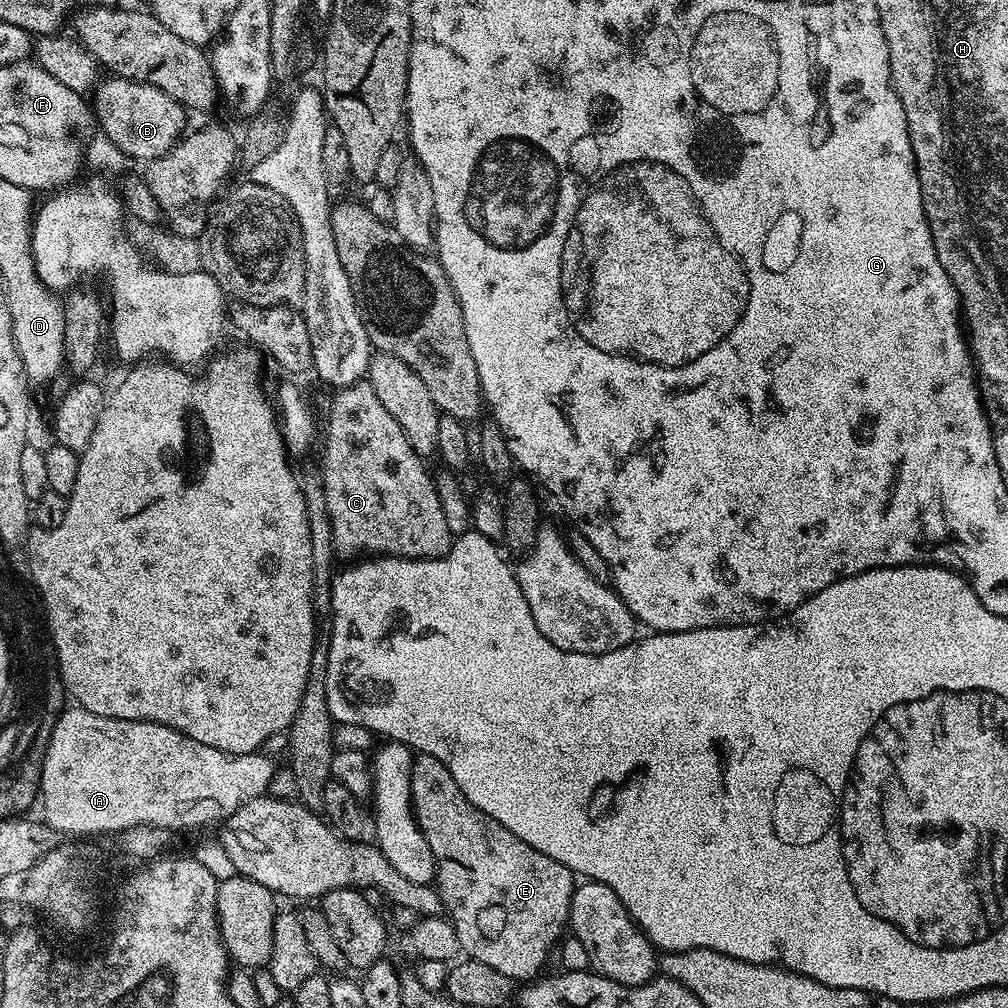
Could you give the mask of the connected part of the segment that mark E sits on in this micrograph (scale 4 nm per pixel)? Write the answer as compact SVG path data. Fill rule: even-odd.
M420 754L413 759L410 794L412 795L412 812L416 815L416 824L419 826L420 832L426 838L426 842L430 842L430 850L436 859L436 879L434 881L434 887L436 891L440 893L447 919L451 920L454 930L458 934L461 953L463 953L467 959L485 963L486 966L492 967L500 974L511 977L511 979L516 982L518 982L518 980L520 980L519 982L524 982L529 978L539 977L542 972L540 967L547 962L548 955L550 955L551 952L553 955L554 949L561 939L560 931L562 931L563 928L565 931L566 925L568 924L568 911L570 910L572 890L574 887L573 872L566 866L562 866L562 862L554 862L554 858L542 854L542 850L534 850L534 846L522 842L522 838L518 838L518 834L510 834L510 830L506 830L506 826L502 826L502 822L494 822L494 818L490 818L490 814L478 810L478 806L474 806L466 798L466 794L462 794L462 790L458 790L458 782L454 782L454 778L450 778L450 770L446 770L446 766L442 766L442 762L438 762L438 758Z

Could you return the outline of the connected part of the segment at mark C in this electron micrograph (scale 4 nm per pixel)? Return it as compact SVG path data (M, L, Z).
M367 382L350 384L346 388L339 389L335 395L336 397L332 400L332 409L328 412L328 429L325 432L323 429L322 432L322 440L324 436L324 468L319 469L319 474L326 494L326 510L332 523L332 544L336 548L337 557L360 558L365 554L371 554L372 556L401 556L411 560L437 560L445 556L452 549L454 532L452 536L448 516L444 513L444 504L440 501L439 494L436 493L436 484L432 481L427 466L424 465L427 463L412 449L412 444L406 438L402 426L398 426L398 422L394 422L394 414L390 414L390 410L386 410L386 406L382 406L382 402L378 402L378 394L374 394L374 386L370 386Z

